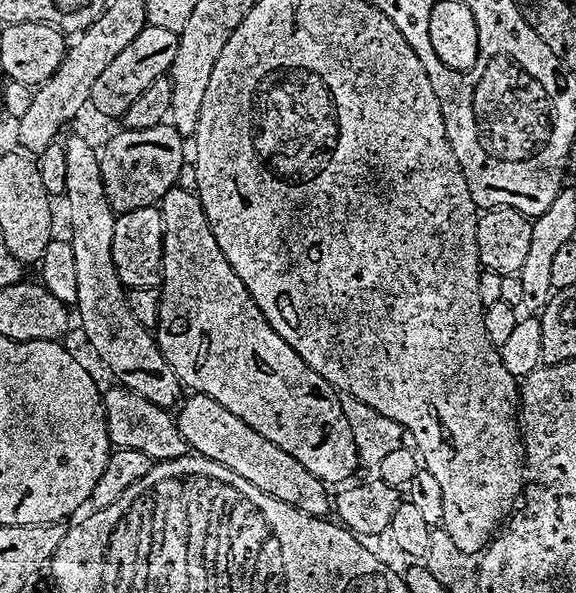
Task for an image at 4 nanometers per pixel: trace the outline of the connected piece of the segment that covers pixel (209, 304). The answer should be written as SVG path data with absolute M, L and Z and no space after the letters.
M181 188L169 189L167 195L163 195L159 202L161 211L161 280L155 314L155 326L157 325L155 336L161 354L165 356L167 363L173 368L175 375L186 390L202 393L216 399L220 405L227 407L227 411L231 411L231 415L239 415L239 419L243 419L243 423L247 423L247 427L259 431L259 435L263 435L263 439L271 439L271 443L275 443L275 447L283 447L283 451L287 451L287 455L299 459L299 463L303 463L303 467L307 467L307 471L311 471L311 475L315 475L320 481L326 483L332 483L332 481L348 482L350 480L348 477L356 469L359 469L359 462L355 451L355 441L351 439L351 429L347 427L347 417L343 415L343 407L337 390L327 383L327 379L323 379L323 375L319 375L314 369L307 367L307 363L303 363L301 356L273 330L271 323L267 323L263 311L259 311L255 299L251 299L243 279L239 279L239 275L235 275L235 271L231 267L231 263L227 263L219 243L215 243L215 235L207 223L207 215L203 211L196 192L192 188Z

